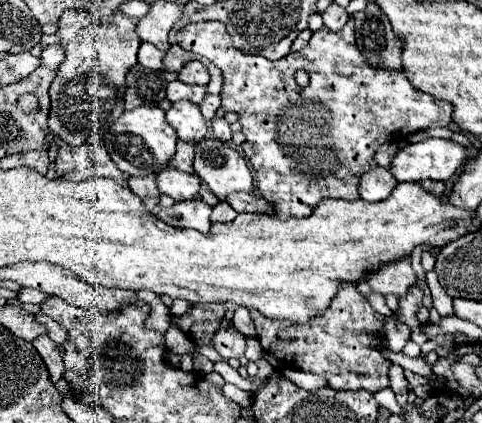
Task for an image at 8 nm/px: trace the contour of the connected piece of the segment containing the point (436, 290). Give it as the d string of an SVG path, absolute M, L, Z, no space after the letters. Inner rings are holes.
M427 271L427 285L431 289L431 297L433 297L433 307L439 311L439 315L453 315L453 305L451 305L451 297L443 291L443 287L437 281L435 271Z

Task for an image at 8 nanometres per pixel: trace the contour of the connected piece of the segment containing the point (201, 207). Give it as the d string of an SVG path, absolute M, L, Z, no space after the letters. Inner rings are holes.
M201 199L177 201L171 207L163 207L157 213L159 219L163 219L173 227L191 227L201 233L207 233L211 227L209 215L211 215L211 207Z

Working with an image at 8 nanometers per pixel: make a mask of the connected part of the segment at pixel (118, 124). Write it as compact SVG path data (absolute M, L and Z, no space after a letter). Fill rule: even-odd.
M137 107L133 111L123 111L105 137L105 147L111 159L119 171L129 173L131 177L147 177L157 173L157 169L175 155L175 143L175 129L167 123L165 111L159 107Z

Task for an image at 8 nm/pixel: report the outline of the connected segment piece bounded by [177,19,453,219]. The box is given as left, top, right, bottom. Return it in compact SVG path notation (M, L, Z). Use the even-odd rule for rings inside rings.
M349 19L345 27L337 33L323 27L313 33L311 41L297 53L289 53L279 61L267 61L259 55L243 55L231 43L227 29L219 21L191 23L177 31L177 43L191 53L209 59L223 73L221 107L239 115L241 133L245 135L243 153L249 159L257 189L263 199L275 207L275 215L287 217L307 217L325 197L329 199L359 199L359 175L367 173L377 165L375 151L383 143L405 141L411 133L429 127L447 127L451 123L453 107L447 101L435 99L419 89L415 89L405 73L387 73L367 67L363 55L359 55L355 45L355 29ZM303 69L309 73L311 81L307 87L295 83L295 71Z

